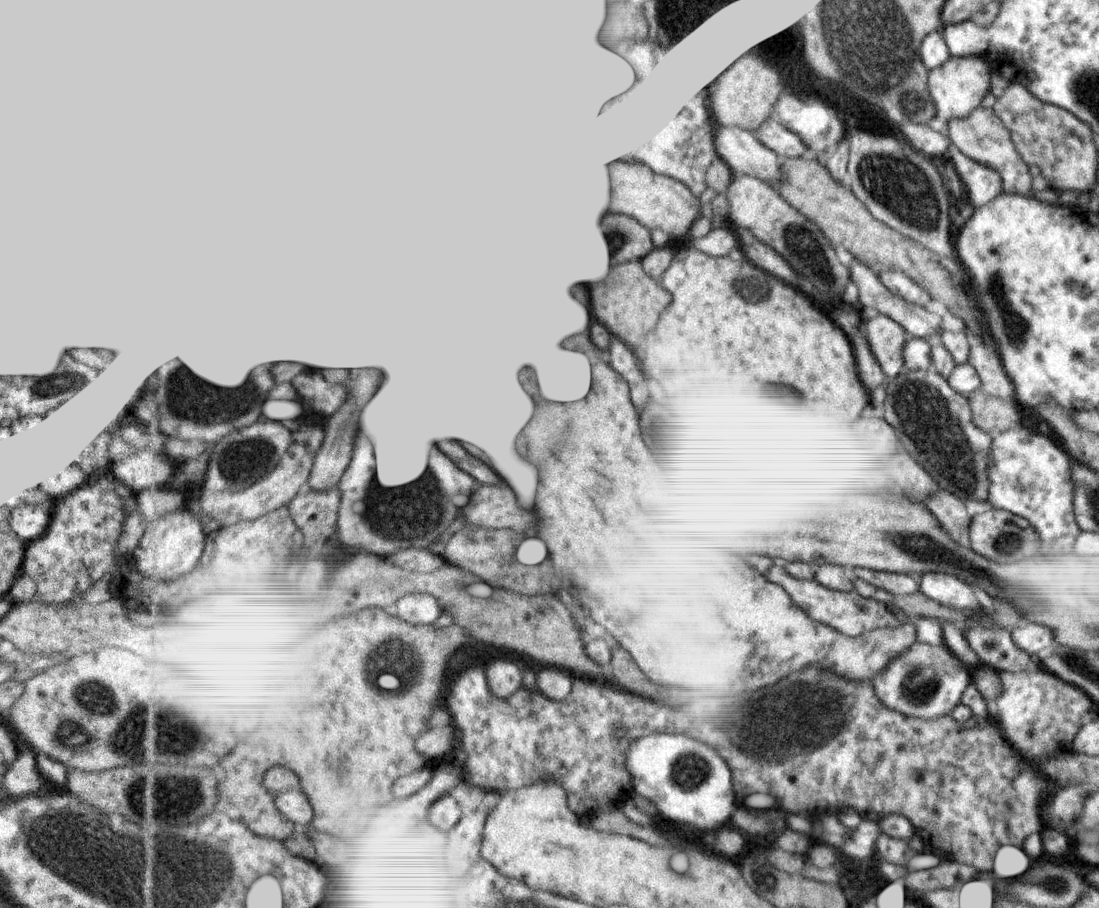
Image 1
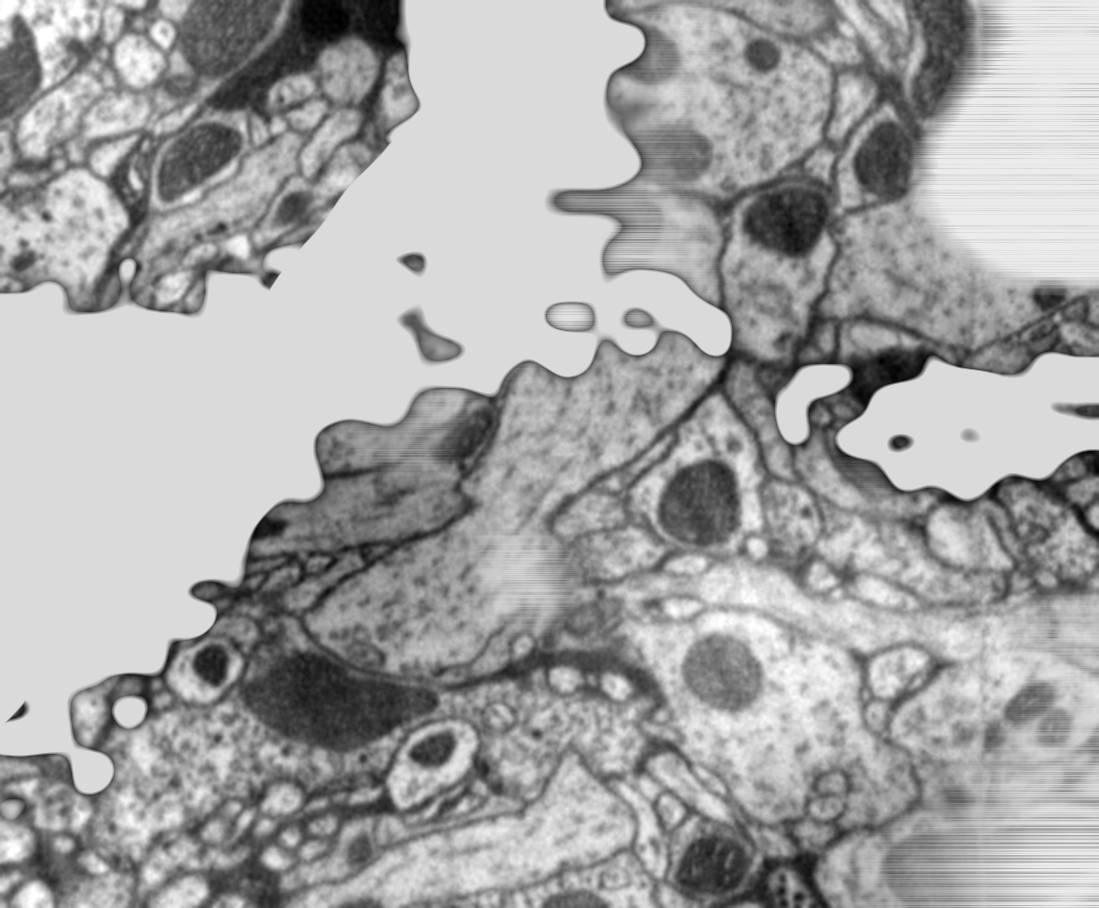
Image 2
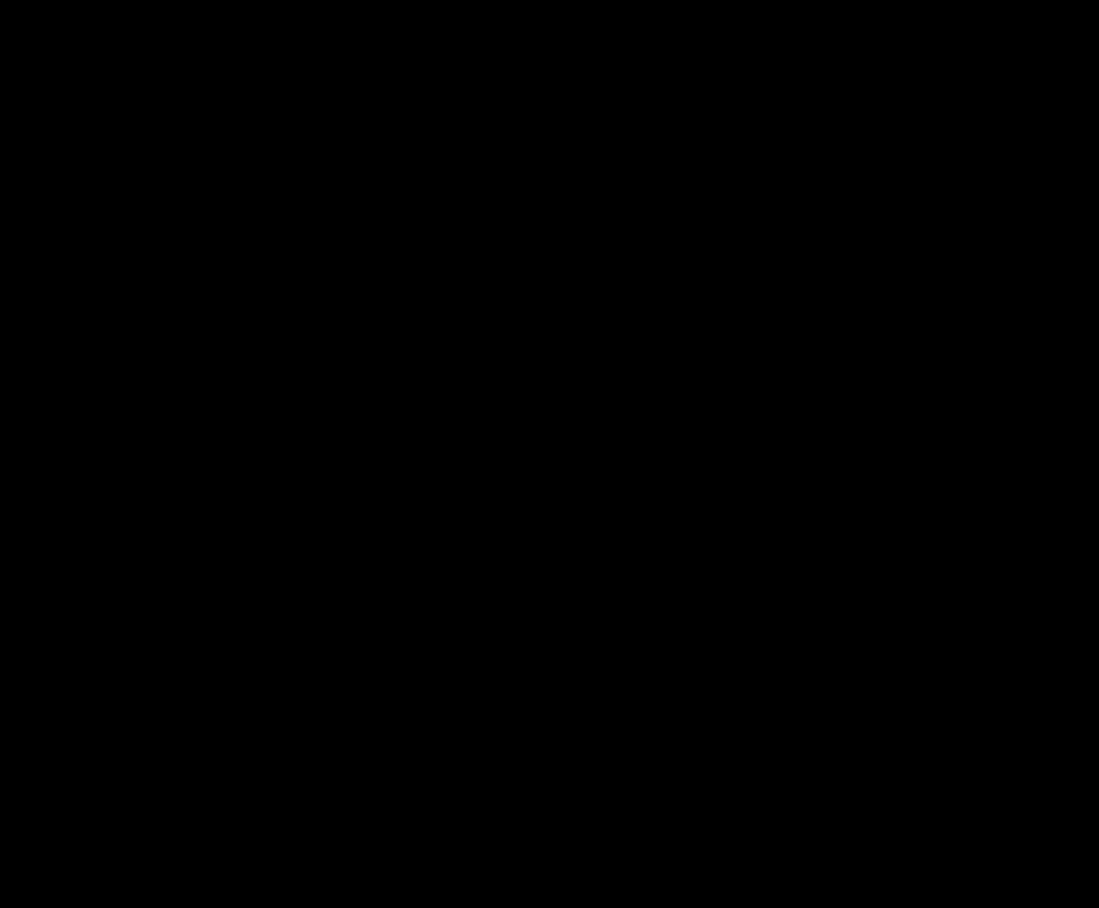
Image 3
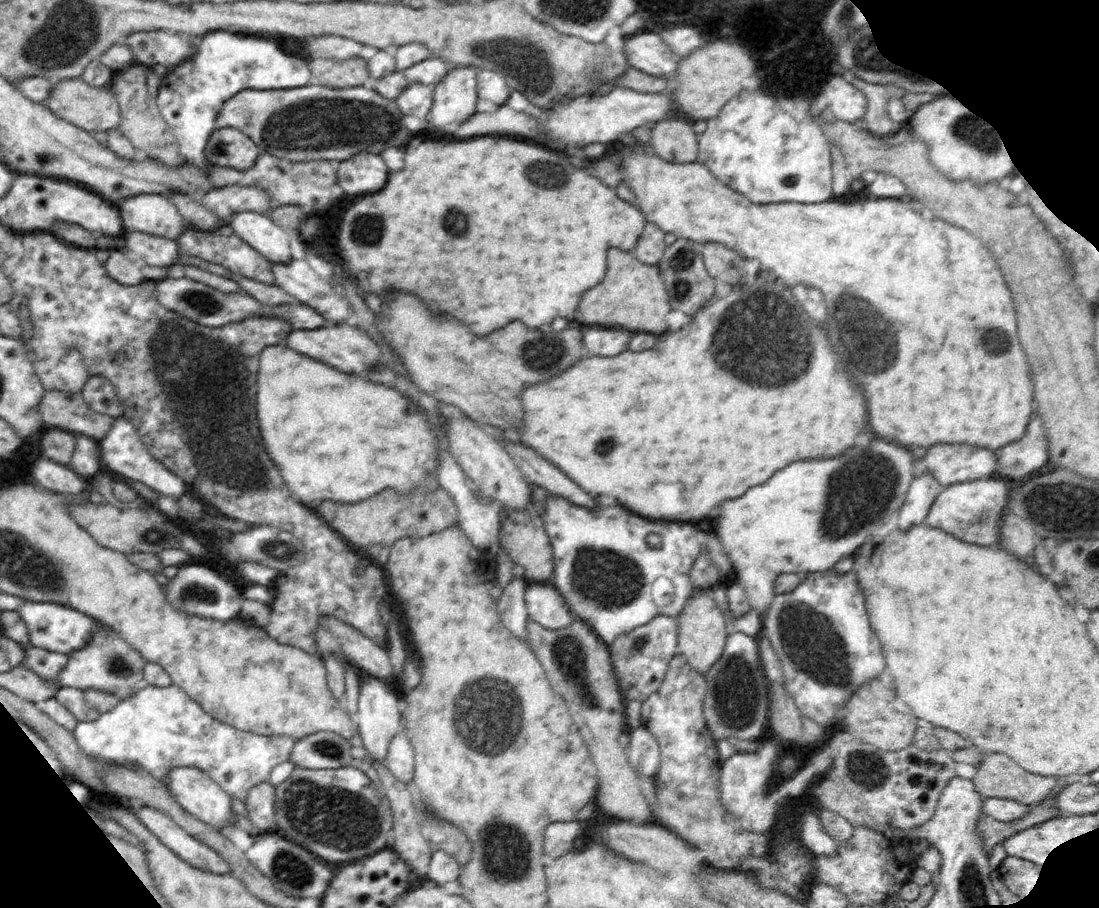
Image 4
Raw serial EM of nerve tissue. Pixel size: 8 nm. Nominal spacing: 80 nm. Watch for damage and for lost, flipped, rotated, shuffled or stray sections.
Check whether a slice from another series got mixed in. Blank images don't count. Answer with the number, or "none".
none

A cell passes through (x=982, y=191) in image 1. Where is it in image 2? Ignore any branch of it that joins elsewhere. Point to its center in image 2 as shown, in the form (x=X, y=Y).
(x=106, y=157)

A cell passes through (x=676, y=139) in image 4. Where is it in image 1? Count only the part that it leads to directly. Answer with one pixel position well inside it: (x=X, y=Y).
(x=755, y=205)

